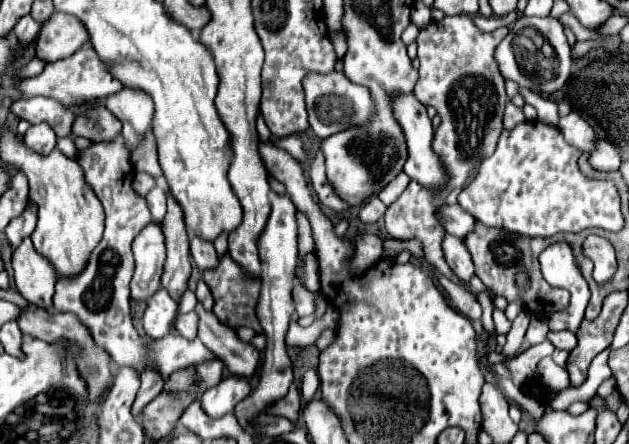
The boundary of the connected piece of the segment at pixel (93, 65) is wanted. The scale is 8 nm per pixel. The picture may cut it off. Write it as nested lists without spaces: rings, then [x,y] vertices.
[[[85,46],[85,48],[77,50],[69,58],[49,62],[39,76],[25,78],[19,86],[23,96],[49,96],[49,98],[55,98],[55,100],[59,100],[61,104],[67,104],[67,106],[77,104],[77,102],[85,102],[85,100],[105,98],[105,96],[111,96],[111,94],[119,92],[121,88],[123,88],[123,84],[111,74],[111,70],[101,62],[99,54],[95,54],[91,50],[91,46]]]

